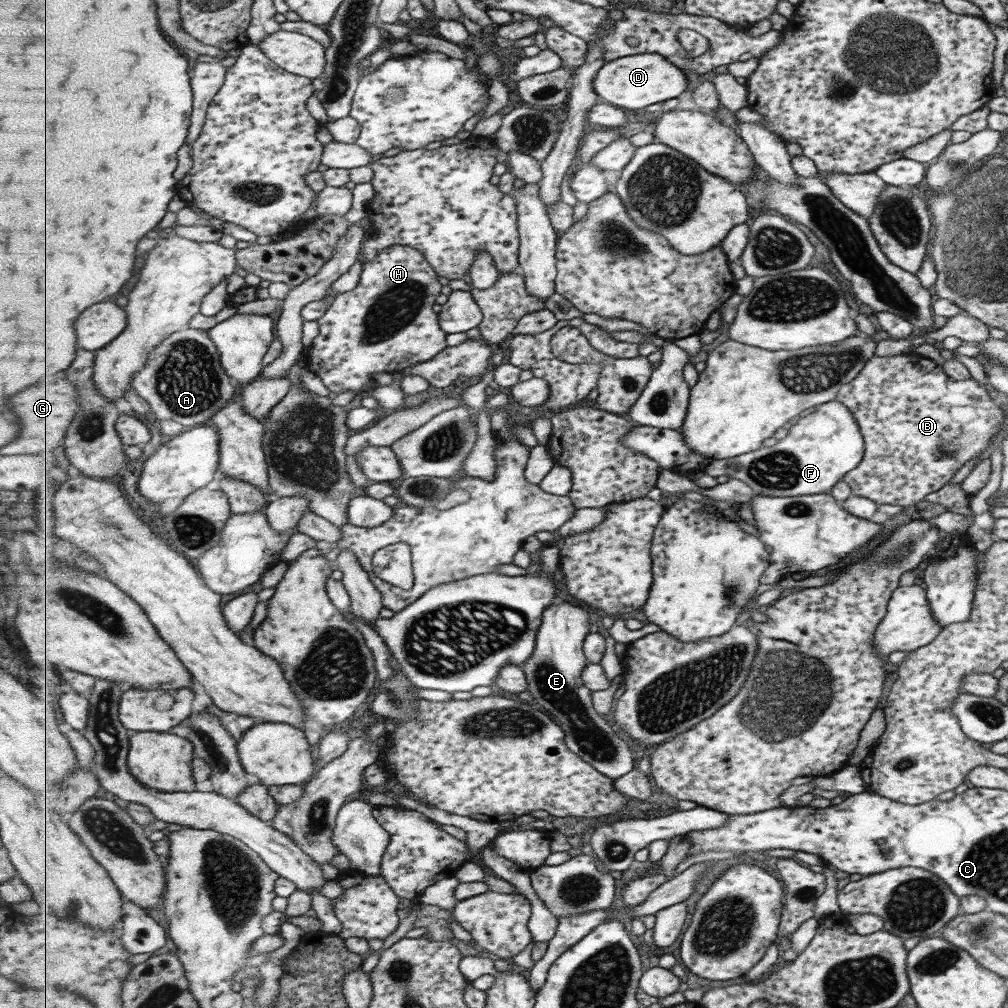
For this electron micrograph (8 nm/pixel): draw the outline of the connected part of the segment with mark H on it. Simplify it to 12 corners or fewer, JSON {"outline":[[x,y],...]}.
{"outline":[[403,244],[317,321],[332,396],[447,348],[439,275]]}

